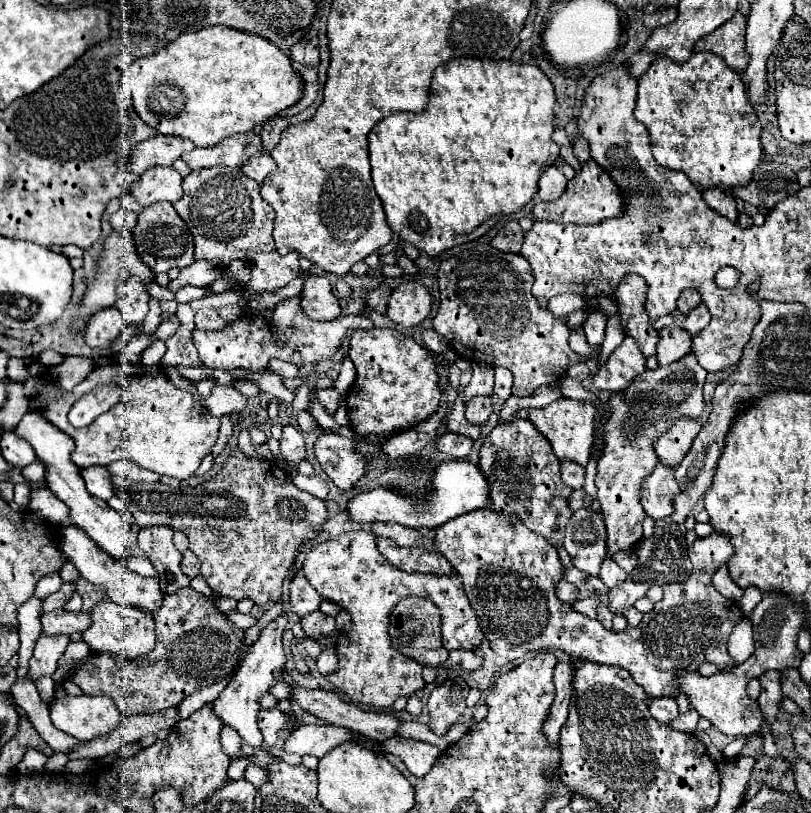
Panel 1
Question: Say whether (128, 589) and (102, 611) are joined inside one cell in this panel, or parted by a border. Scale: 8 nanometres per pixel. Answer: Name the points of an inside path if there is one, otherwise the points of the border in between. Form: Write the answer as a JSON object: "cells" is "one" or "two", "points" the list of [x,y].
{"cells":"two","points":[[108,597],[110,597],[110,599],[115,600],[116,603],[139,607],[140,609],[142,609],[142,611],[149,611],[150,613],[153,613]]}

